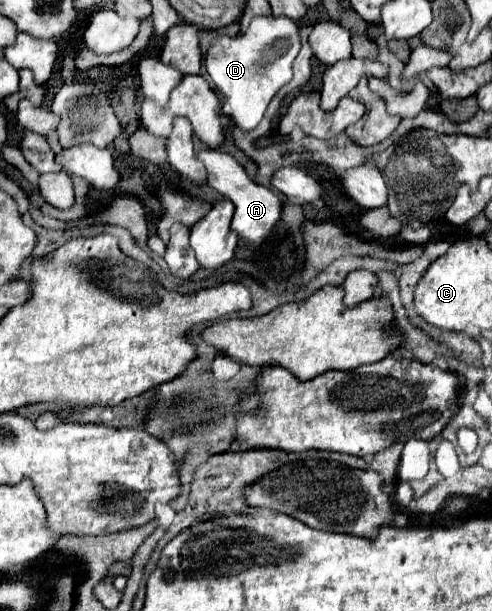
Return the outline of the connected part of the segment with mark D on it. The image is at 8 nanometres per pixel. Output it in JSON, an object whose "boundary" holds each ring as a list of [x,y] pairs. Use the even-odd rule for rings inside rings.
{"boundary":[[[256,17],[246,33],[236,37],[220,35],[206,53],[206,71],[222,95],[222,113],[244,131],[252,131],[264,117],[270,99],[292,79],[292,61],[300,51],[296,21],[288,17]]]}

